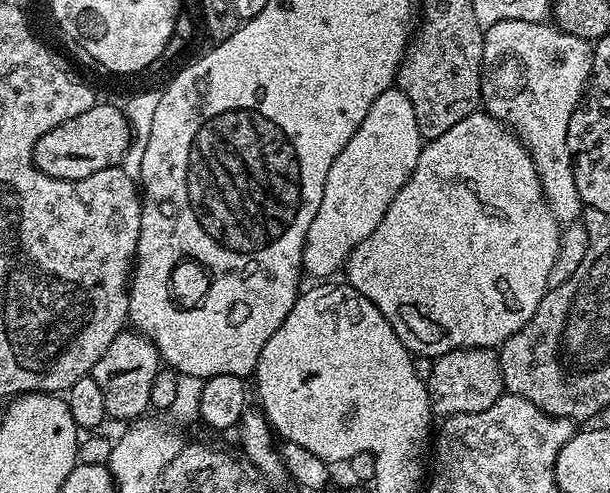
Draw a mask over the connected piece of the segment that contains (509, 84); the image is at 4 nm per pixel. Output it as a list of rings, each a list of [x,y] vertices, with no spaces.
[[[502,20],[485,29],[480,73],[483,109],[490,117],[504,123],[528,149],[540,177],[544,198],[552,209],[552,215],[561,224],[577,221],[582,214],[582,203],[578,196],[578,188],[574,184],[572,157],[568,147],[568,129],[570,116],[574,116],[576,105],[584,97],[584,88],[588,85],[588,77],[591,74],[592,46],[589,39],[570,36],[570,32],[557,30],[555,25],[547,21]]]

